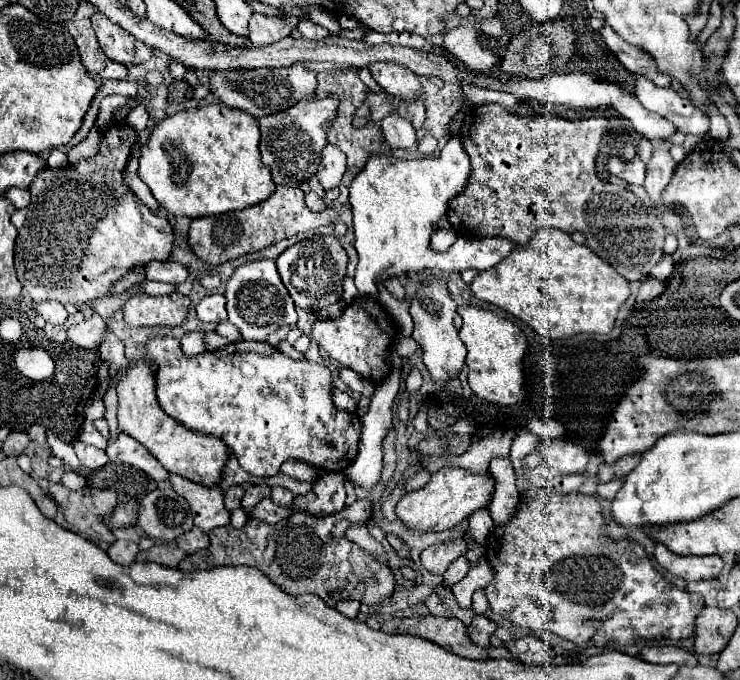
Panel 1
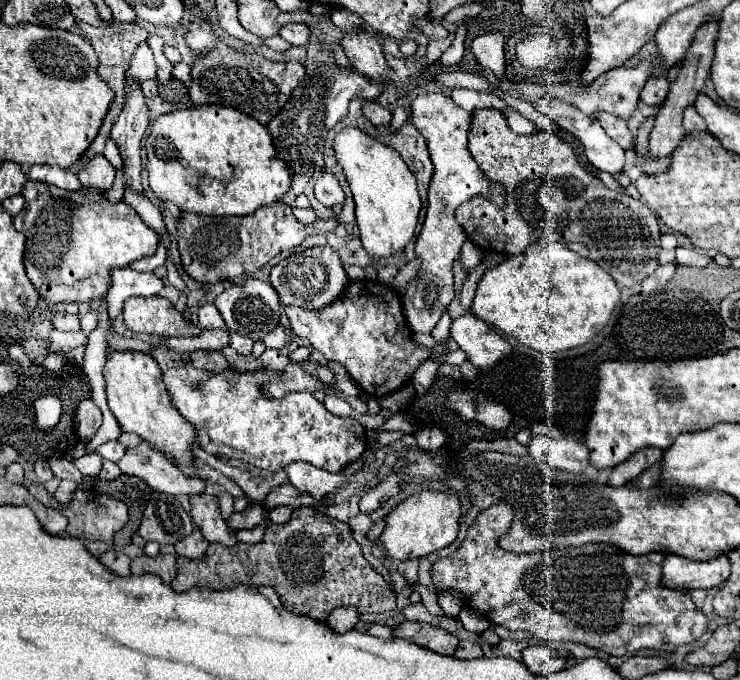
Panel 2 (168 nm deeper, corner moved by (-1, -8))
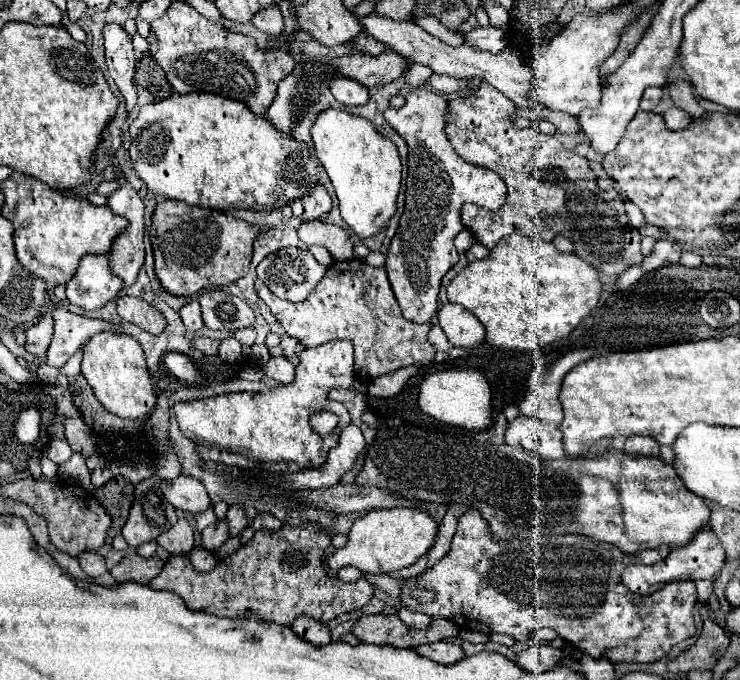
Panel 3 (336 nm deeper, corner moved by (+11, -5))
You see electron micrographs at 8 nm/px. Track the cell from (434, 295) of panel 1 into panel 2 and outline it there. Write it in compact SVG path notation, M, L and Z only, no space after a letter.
M444 92L418 94L410 102L410 110L410 122L426 138L430 160L434 164L434 174L428 186L426 218L416 240L416 258L422 260L422 266L418 270L418 276L408 282L406 294L402 296L402 306L410 328L414 332L430 334L454 298L452 264L460 258L460 248L466 242L466 232L454 216L456 208L474 196L484 196L502 208L506 202L506 190L502 184L494 184L484 176L468 150L468 130L472 120L470 112L456 106L452 98Z

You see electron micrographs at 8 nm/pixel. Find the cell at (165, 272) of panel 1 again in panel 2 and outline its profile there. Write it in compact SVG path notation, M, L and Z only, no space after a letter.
M128 266L110 270L110 288L102 296L108 306L108 316L114 320L130 296L156 296L162 290L162 280L152 272L140 274Z

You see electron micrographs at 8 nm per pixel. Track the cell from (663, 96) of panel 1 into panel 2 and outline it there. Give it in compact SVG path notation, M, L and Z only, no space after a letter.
M688 106L688 108L684 110L682 122L684 122L684 128L686 128L686 130L706 130L704 118L700 118L700 114L694 110L694 106Z

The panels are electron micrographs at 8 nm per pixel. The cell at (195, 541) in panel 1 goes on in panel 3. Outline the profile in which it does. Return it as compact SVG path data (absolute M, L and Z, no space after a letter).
M180 519L174 527L170 527L170 531L162 533L156 543L168 553L190 553L194 547L194 529L186 519Z

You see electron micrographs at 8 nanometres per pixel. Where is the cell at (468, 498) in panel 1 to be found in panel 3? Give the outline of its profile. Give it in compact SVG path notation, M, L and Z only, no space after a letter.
M392 507L392 509L374 509L364 513L352 525L348 533L348 543L342 549L336 549L328 559L330 569L338 571L344 565L354 565L364 573L388 573L416 563L436 541L438 523L434 517L416 507Z

